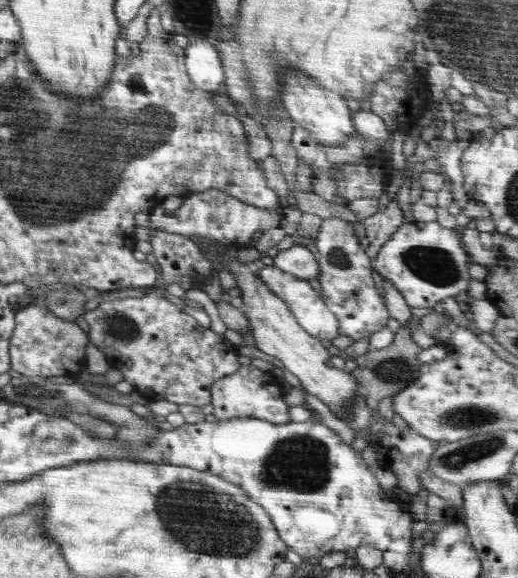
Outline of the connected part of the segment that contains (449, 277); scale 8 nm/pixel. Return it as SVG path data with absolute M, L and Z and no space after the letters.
M437 219L429 223L405 222L372 258L372 271L391 281L409 306L433 308L442 299L465 295L473 281L474 261L467 253L461 235L461 228L445 227L445 223Z

